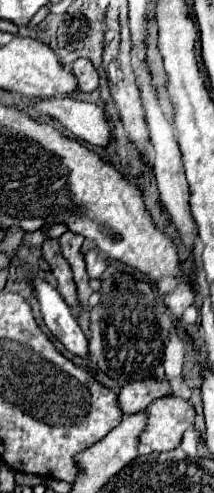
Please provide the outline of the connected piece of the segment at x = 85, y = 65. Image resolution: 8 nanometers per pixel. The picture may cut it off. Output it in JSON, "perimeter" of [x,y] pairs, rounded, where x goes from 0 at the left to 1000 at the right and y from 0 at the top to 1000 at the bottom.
{"perimeter":[[[411,118],[355,122],[346,134],[336,134],[336,146],[364,162],[364,183],[374,187],[439,187],[458,178],[458,146]]]}

